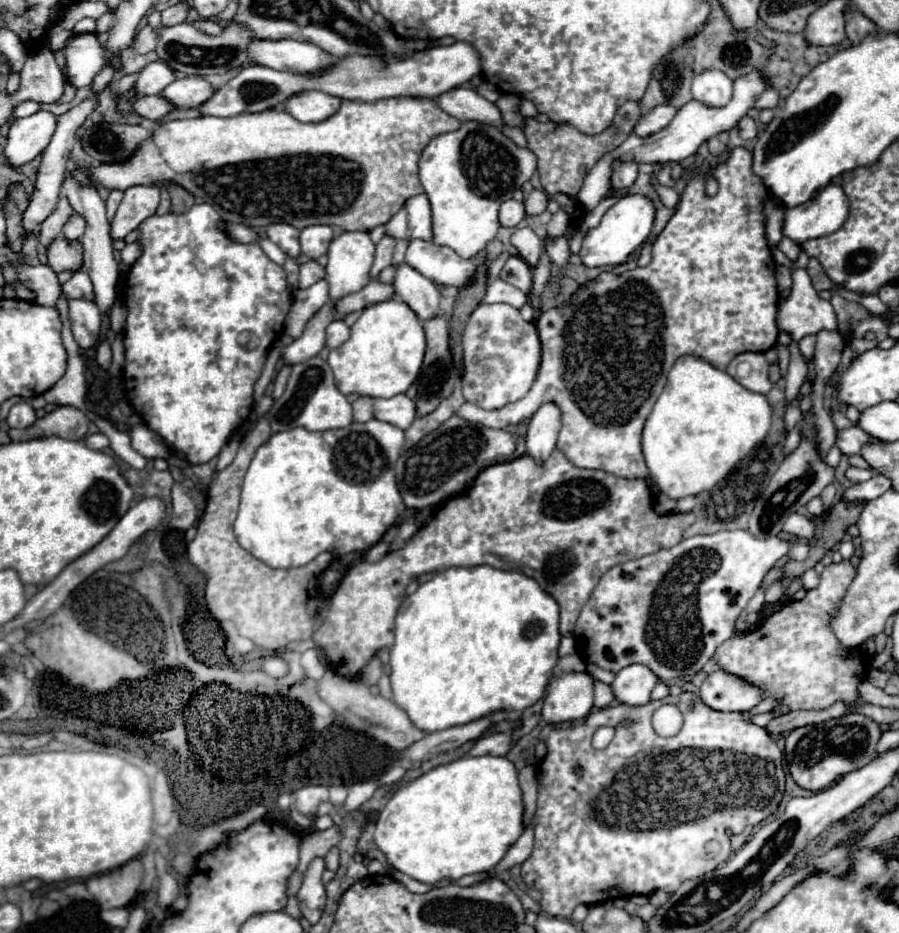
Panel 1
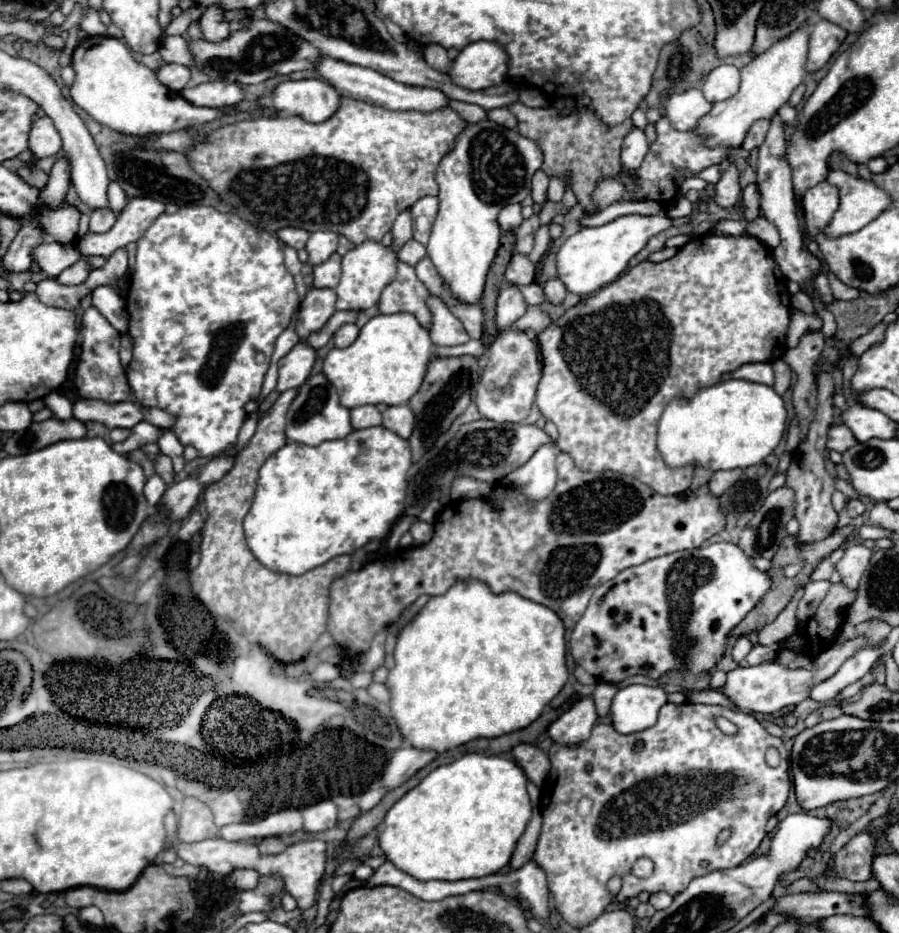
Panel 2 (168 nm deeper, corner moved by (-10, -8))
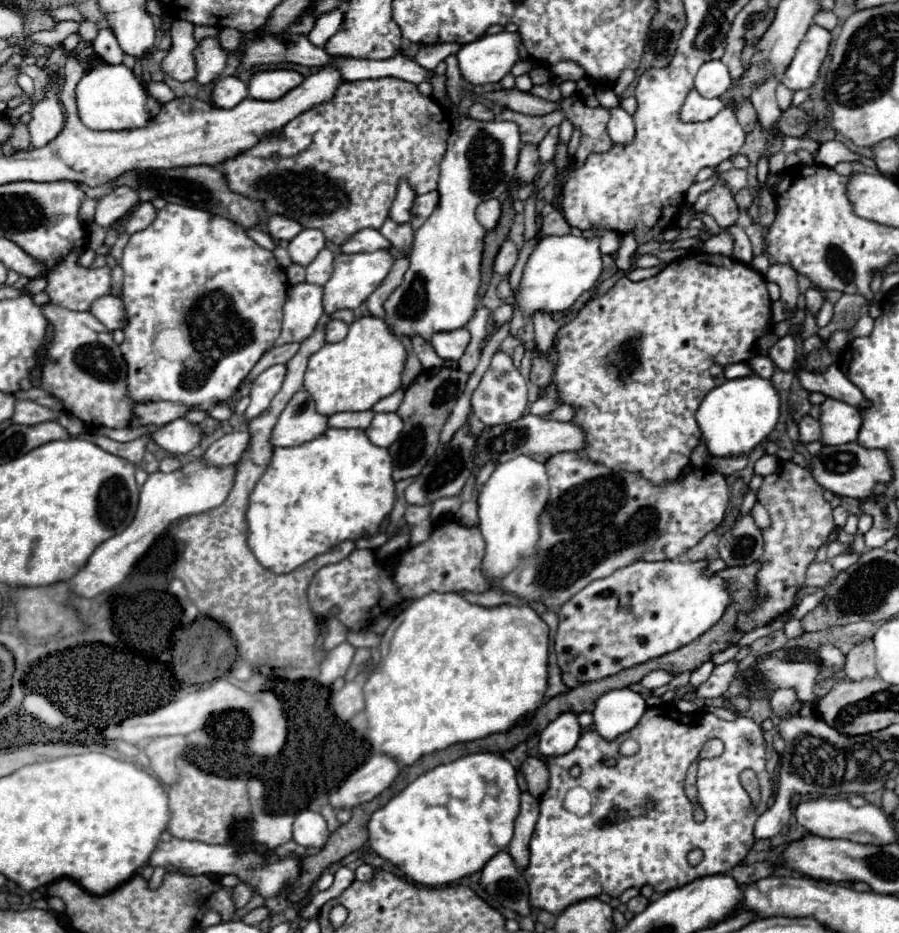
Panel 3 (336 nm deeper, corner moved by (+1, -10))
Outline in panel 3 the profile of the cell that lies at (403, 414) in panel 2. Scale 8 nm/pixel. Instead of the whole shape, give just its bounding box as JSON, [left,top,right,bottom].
[365,412,401,448]

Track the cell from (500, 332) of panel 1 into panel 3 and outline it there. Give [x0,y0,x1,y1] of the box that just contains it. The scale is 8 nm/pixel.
[473,352,527,426]

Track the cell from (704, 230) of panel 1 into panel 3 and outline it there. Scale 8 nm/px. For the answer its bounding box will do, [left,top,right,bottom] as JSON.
[531,252,773,484]

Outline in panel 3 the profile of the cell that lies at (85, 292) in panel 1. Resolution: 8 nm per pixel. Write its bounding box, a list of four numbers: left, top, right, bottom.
[91,296,125,330]

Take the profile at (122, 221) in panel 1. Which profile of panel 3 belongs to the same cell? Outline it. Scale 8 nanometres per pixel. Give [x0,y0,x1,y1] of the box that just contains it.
[115,202,157,234]

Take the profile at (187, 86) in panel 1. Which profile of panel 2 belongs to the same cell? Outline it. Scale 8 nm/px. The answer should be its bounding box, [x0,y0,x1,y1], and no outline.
[180,82,244,108]

